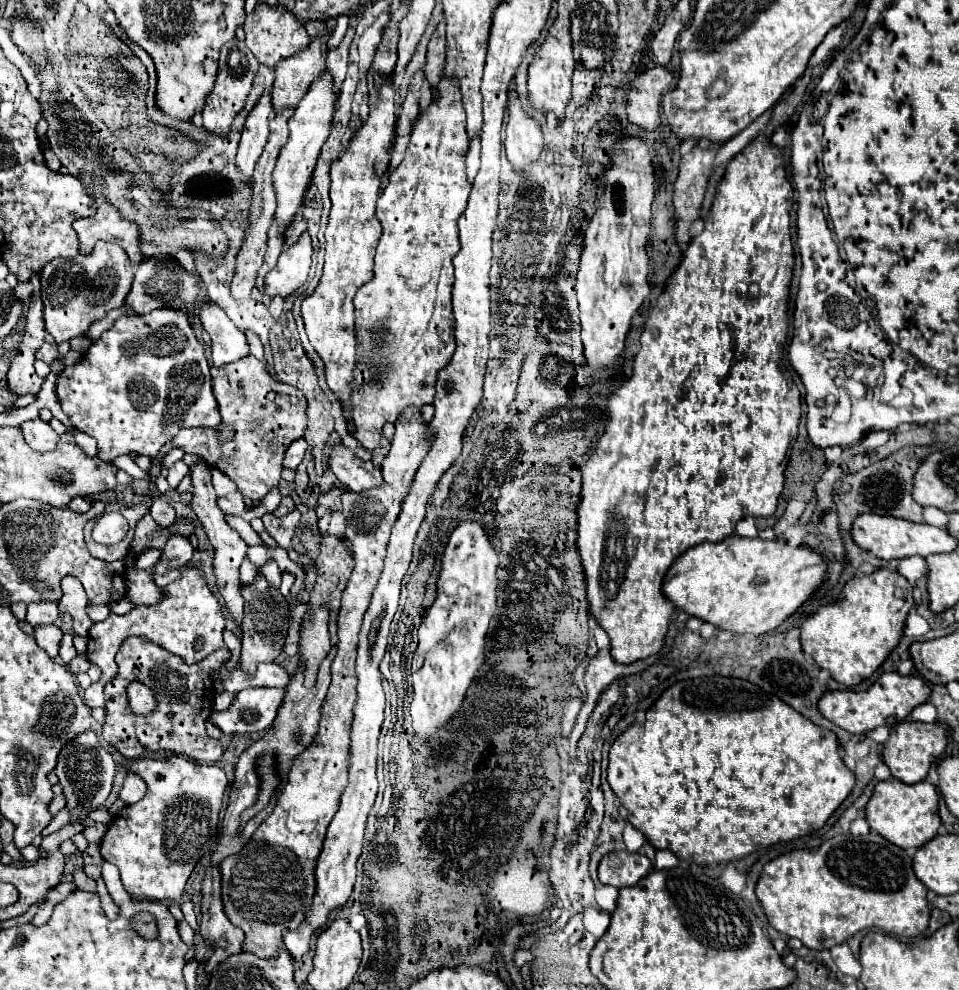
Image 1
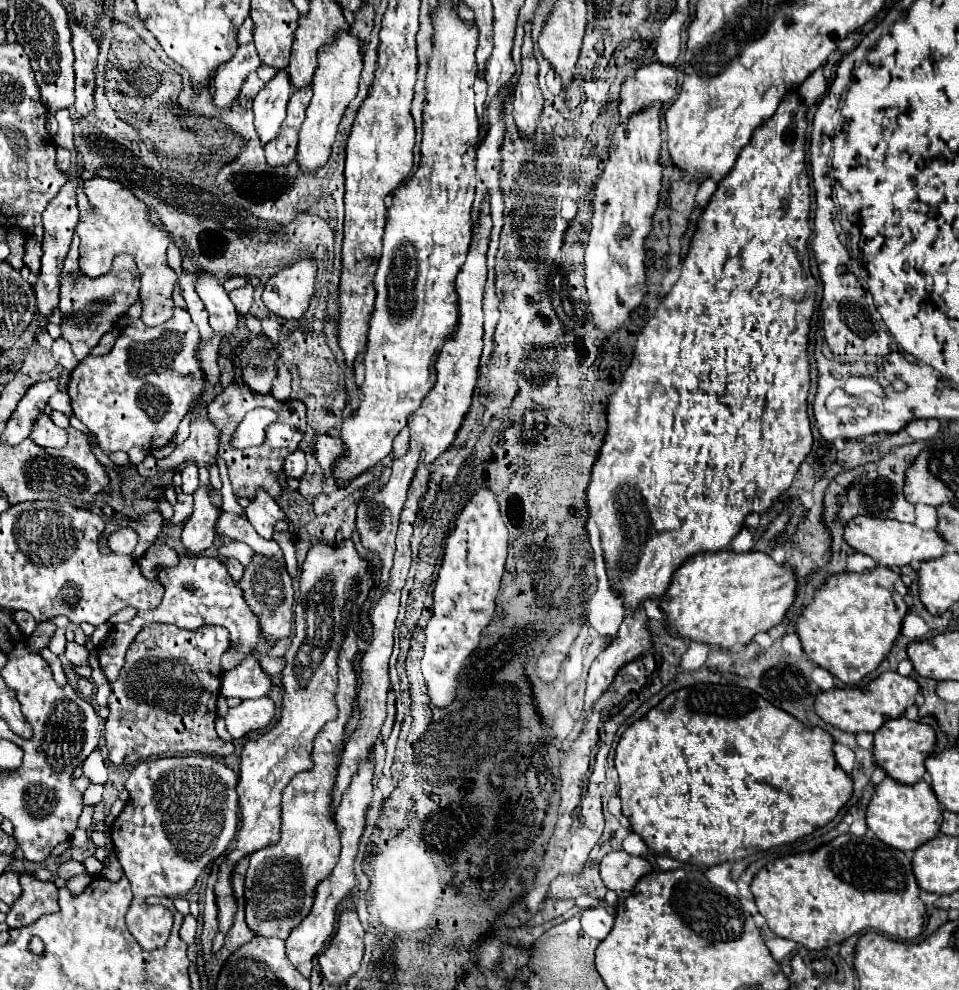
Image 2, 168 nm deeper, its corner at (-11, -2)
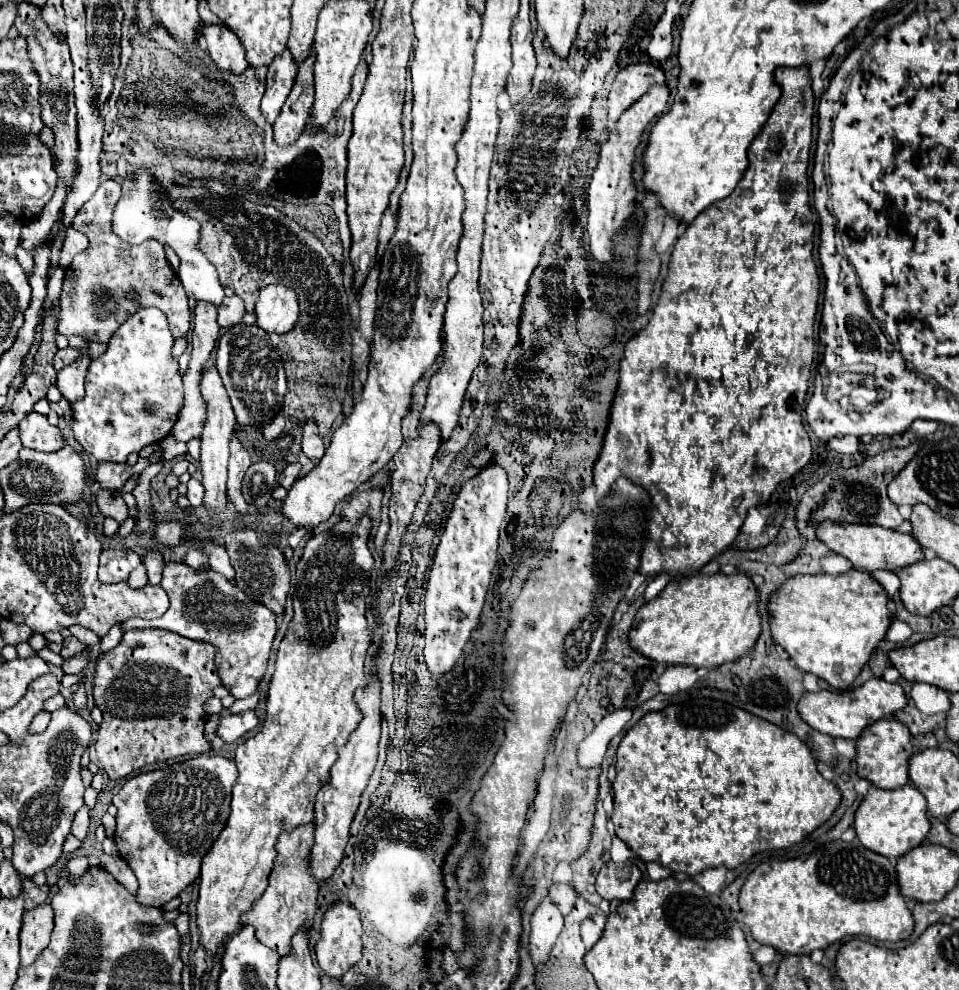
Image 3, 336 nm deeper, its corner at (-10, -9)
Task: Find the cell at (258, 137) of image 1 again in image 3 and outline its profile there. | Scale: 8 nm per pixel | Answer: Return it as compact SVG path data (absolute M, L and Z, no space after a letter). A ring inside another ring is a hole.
M285 48L269 64L267 90L265 90L265 96L263 96L263 102L261 102L261 110L271 124L279 116L279 110L281 110L287 94L291 92L291 86L295 82L295 74L297 74L295 58L289 52L289 48Z

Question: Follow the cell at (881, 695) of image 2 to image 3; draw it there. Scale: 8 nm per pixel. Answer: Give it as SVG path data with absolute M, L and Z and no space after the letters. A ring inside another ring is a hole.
M871 678L859 688L837 692L837 690L819 690L805 692L797 704L799 716L817 732L829 734L835 738L857 738L867 724L877 722L883 716L895 714L907 704L907 696L899 684L889 684L883 678Z

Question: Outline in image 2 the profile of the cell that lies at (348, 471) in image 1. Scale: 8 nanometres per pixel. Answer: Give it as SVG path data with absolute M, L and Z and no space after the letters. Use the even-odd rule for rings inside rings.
M318 435L316 437L316 459L322 465L326 475L332 475L334 463L340 457L340 453L344 453L344 451L346 451L346 447L344 447L342 439L332 437L332 435Z

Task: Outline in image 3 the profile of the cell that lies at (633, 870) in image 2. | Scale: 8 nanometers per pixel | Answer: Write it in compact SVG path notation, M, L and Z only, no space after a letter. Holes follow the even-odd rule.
M607 862L597 874L597 894L605 900L627 900L631 898L637 882L641 878L639 868L633 862Z

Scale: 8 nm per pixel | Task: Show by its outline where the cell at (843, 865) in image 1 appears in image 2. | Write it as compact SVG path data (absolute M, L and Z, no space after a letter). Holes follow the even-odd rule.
M866 833L864 837L840 835L834 841L822 845L812 853L798 853L776 859L764 865L752 881L752 893L758 911L766 917L768 927L784 939L792 939L810 951L826 949L830 945L842 943L848 937L872 929L888 937L912 941L922 935L928 925L926 905L920 899L920 887L912 873L912 859L908 853L898 851L876 835Z

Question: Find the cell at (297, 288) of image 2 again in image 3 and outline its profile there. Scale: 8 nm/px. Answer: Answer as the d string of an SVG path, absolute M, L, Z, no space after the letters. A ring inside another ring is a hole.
M265 286L255 302L257 326L271 334L289 332L299 318L299 302L287 286Z

